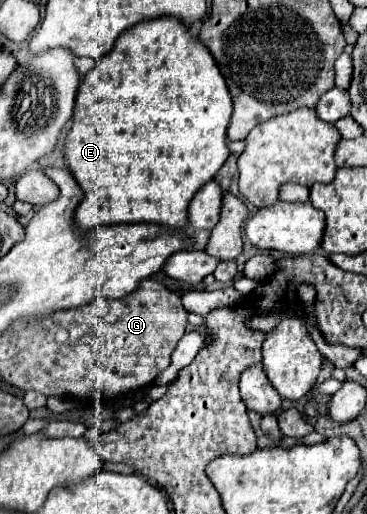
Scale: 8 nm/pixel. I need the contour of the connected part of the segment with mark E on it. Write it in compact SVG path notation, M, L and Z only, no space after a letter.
M158 17L150 21L142 21L130 29L126 29L118 41L114 43L114 49L102 57L96 67L84 77L82 85L78 87L76 105L74 105L74 117L72 117L72 131L66 139L66 163L78 185L84 189L84 199L76 209L76 225L82 231L92 229L94 225L118 225L118 223L160 223L170 225L176 229L182 229L188 223L188 205L194 197L194 193L208 181L214 179L216 171L224 165L224 161L230 155L226 129L232 115L232 99L228 93L228 87L224 83L224 77L220 75L220 69L216 65L216 59L210 55L208 47L198 41L194 35L190 35L190 27L186 27L176 17Z

